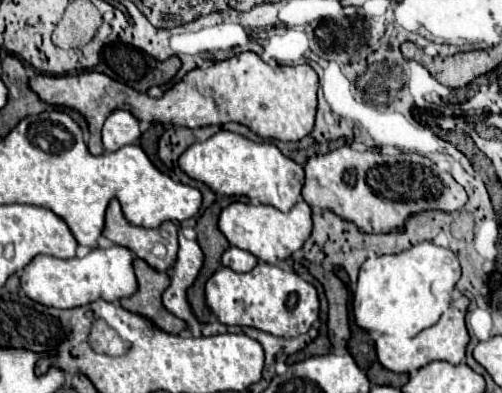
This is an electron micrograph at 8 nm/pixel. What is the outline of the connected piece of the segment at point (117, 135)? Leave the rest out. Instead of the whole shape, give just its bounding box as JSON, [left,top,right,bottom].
[102,109,140,151]

